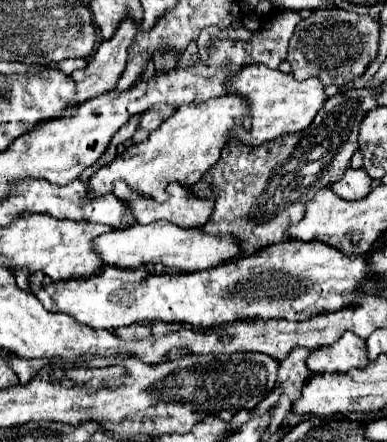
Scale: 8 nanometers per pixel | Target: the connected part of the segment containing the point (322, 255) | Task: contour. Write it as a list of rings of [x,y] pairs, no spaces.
[[[286,240],[272,246],[266,246],[246,258],[232,260],[228,264],[220,264],[206,272],[192,272],[192,274],[164,274],[164,276],[150,276],[144,268],[138,270],[122,270],[116,266],[106,266],[100,274],[94,276],[80,276],[72,280],[58,280],[52,282],[42,272],[34,272],[28,278],[32,294],[44,304],[50,312],[66,312],[74,316],[80,324],[90,328],[106,328],[116,330],[120,326],[138,324],[136,320],[152,322],[184,322],[194,328],[210,328],[236,322],[236,320],[270,320],[270,318],[284,318],[284,320],[306,320],[316,314],[336,312],[356,300],[356,296],[364,296],[360,290],[360,282],[366,278],[366,262],[364,258],[350,260],[336,248],[328,248],[320,242],[300,242],[300,240]]]

